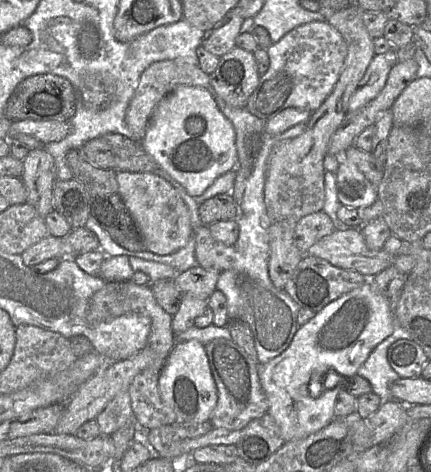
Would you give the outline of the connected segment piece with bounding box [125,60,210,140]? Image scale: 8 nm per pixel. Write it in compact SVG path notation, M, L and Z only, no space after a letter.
M175 60L157 61L143 71L125 115L126 124L139 137L139 140L145 137L149 121L159 101L180 85L207 88L210 87L210 75L203 72L198 65L190 65L184 61Z

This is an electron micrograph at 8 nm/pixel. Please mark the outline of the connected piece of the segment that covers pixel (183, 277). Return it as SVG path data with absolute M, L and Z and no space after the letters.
M200 265L178 273L173 279L183 295L190 294L197 298L208 300L217 289L220 271L205 269Z

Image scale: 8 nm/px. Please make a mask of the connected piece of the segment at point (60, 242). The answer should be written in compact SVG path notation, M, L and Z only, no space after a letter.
M49 235L27 248L21 257L26 266L33 267L47 259L74 258L74 250L65 236Z

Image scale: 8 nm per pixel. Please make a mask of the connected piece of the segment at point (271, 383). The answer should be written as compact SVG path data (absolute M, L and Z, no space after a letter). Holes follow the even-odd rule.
M369 282L328 303L307 323L300 326L286 350L269 362L259 365L258 375L268 402L267 413L276 422L285 442L315 433L336 418L335 402L340 391L345 390L345 378L357 374L373 349L393 331L390 301L376 292ZM330 372L336 372L341 377L333 388L327 388L325 385Z

